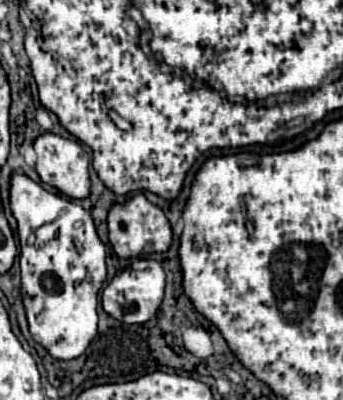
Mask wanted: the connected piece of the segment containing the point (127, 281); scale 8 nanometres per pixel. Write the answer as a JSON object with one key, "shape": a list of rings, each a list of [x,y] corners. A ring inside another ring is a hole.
{"shape":[[[141,258],[132,261],[129,268],[115,274],[115,278],[107,284],[107,288],[101,294],[101,306],[103,310],[125,324],[143,324],[151,320],[163,300],[163,288],[165,288],[165,272],[157,260]]]}

